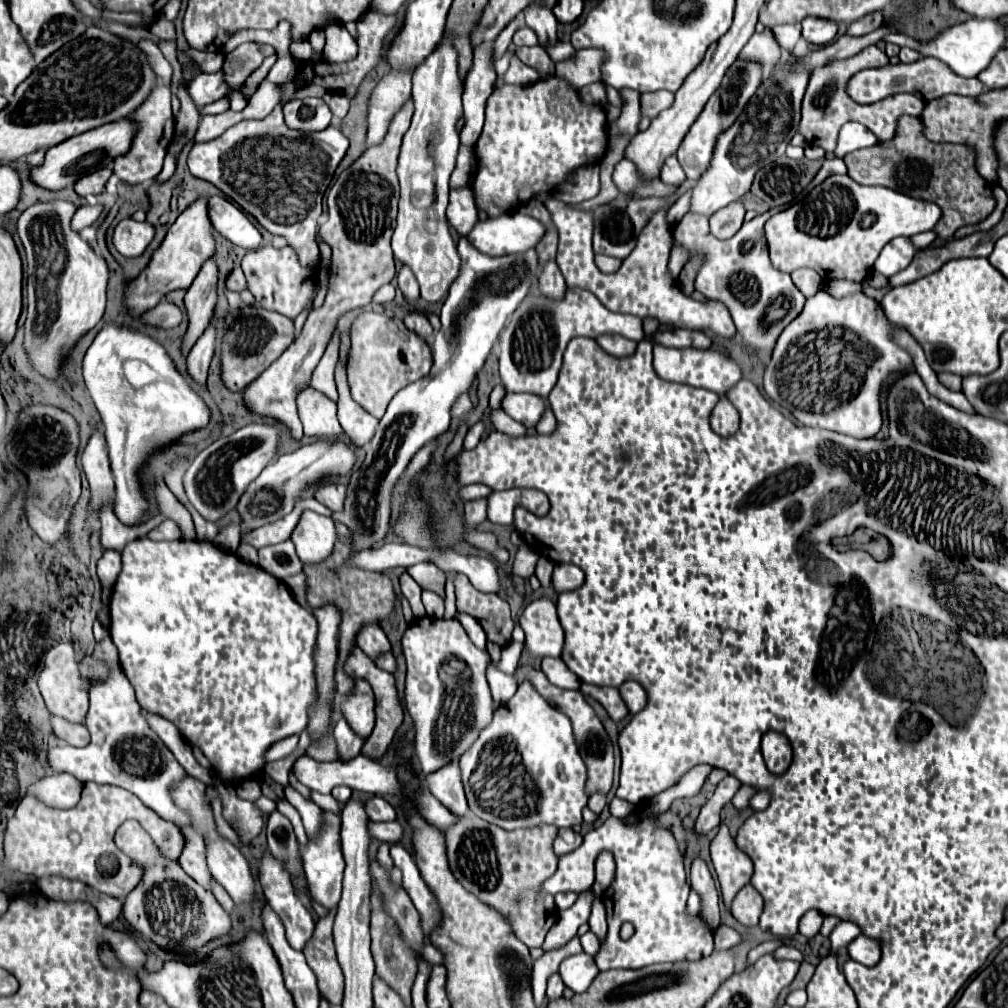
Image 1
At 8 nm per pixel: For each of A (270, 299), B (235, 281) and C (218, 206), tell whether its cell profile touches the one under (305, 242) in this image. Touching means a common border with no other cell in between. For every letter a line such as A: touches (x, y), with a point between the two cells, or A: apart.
A: touches (298, 259)
B: apart
C: touches (235, 204)

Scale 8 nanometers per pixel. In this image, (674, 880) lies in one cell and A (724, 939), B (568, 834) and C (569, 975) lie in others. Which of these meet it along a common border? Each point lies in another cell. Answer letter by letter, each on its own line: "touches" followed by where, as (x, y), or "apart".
A: touches (713, 941)
B: touches (573, 850)
C: touches (595, 964)

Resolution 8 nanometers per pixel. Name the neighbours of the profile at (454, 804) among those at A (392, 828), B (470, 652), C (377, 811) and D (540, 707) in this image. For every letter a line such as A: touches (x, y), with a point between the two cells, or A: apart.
A: apart
B: touches (440, 767)
C: apart
D: touches (463, 787)

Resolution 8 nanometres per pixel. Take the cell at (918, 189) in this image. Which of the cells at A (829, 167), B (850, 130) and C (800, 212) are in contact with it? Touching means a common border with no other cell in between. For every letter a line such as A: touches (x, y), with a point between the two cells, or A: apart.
A: touches (845, 165)
B: touches (860, 149)
C: touches (899, 193)

